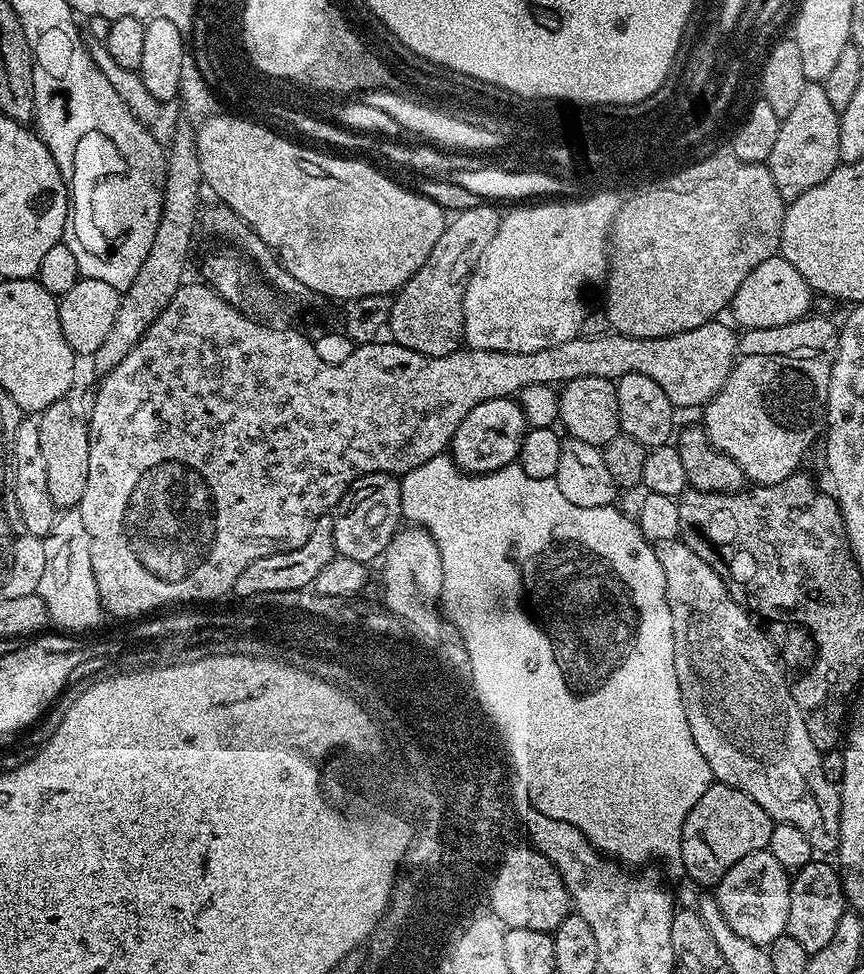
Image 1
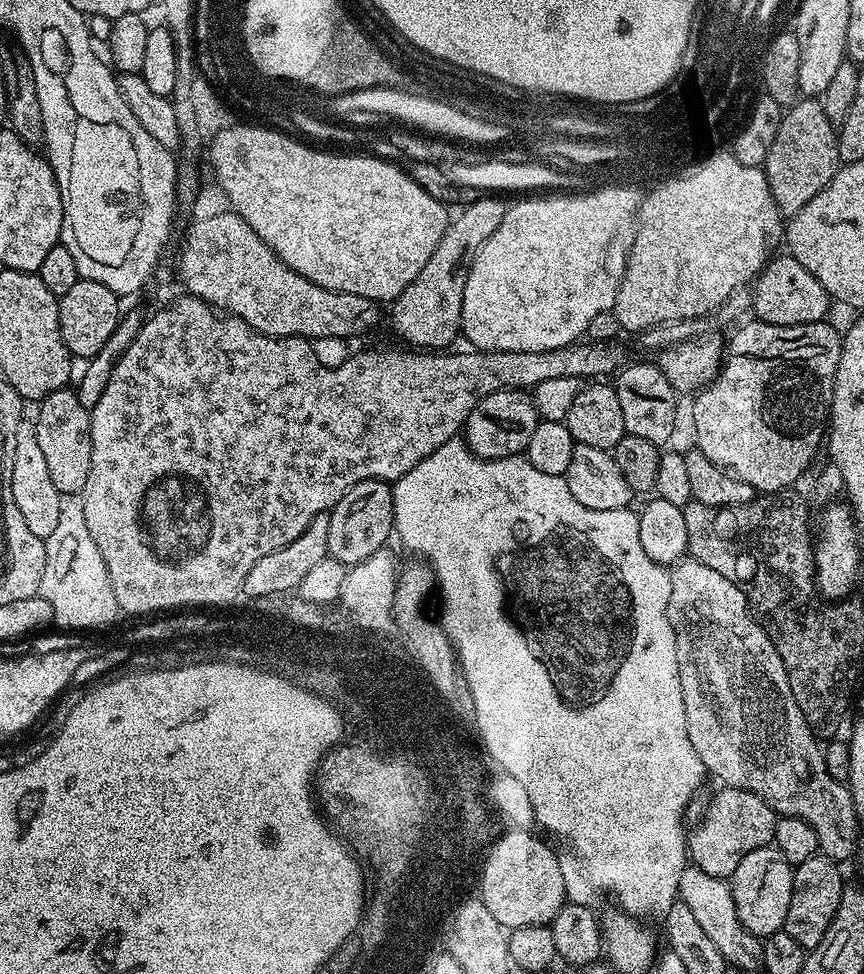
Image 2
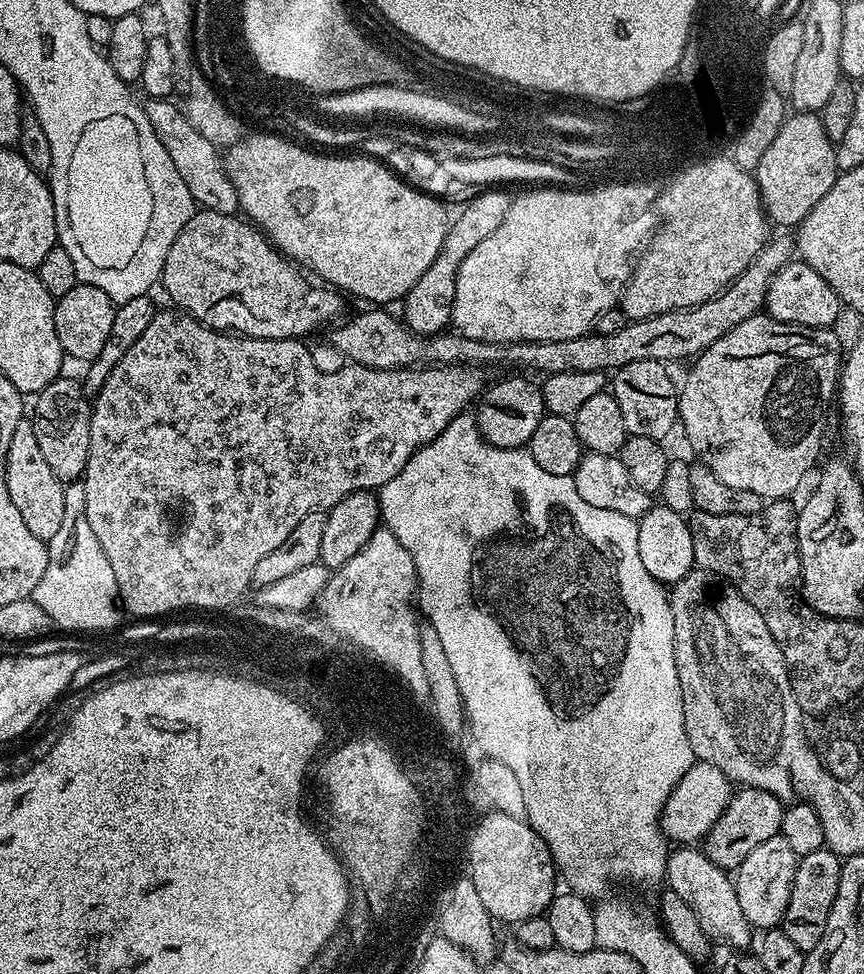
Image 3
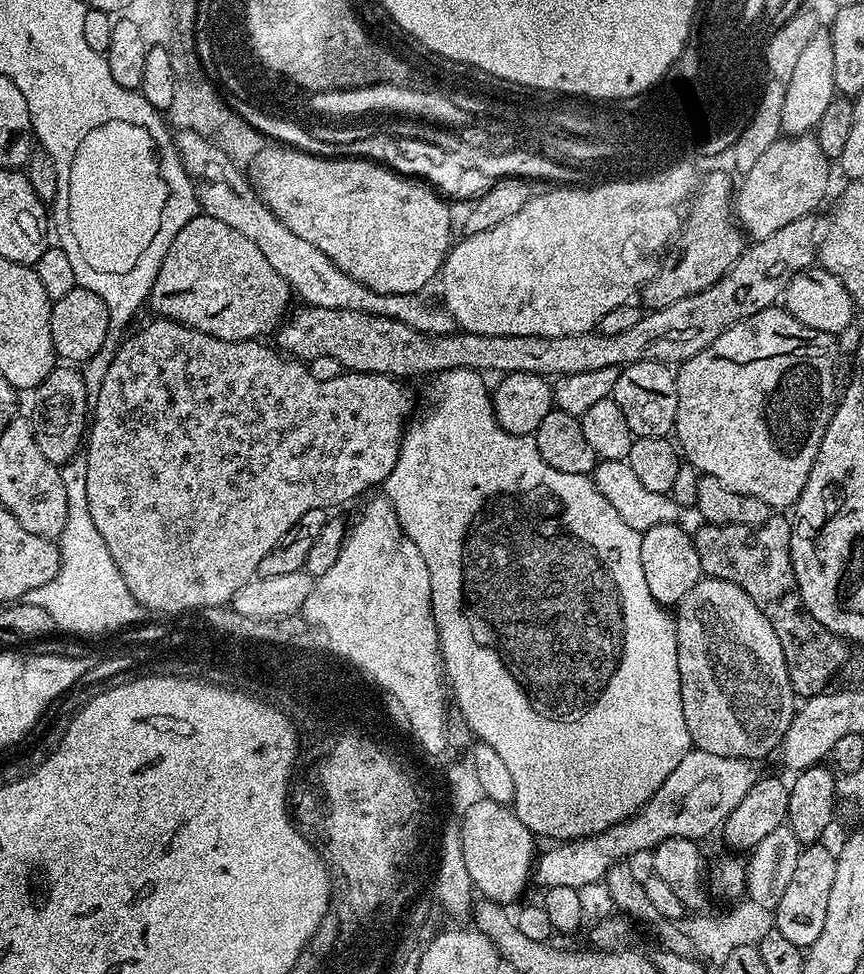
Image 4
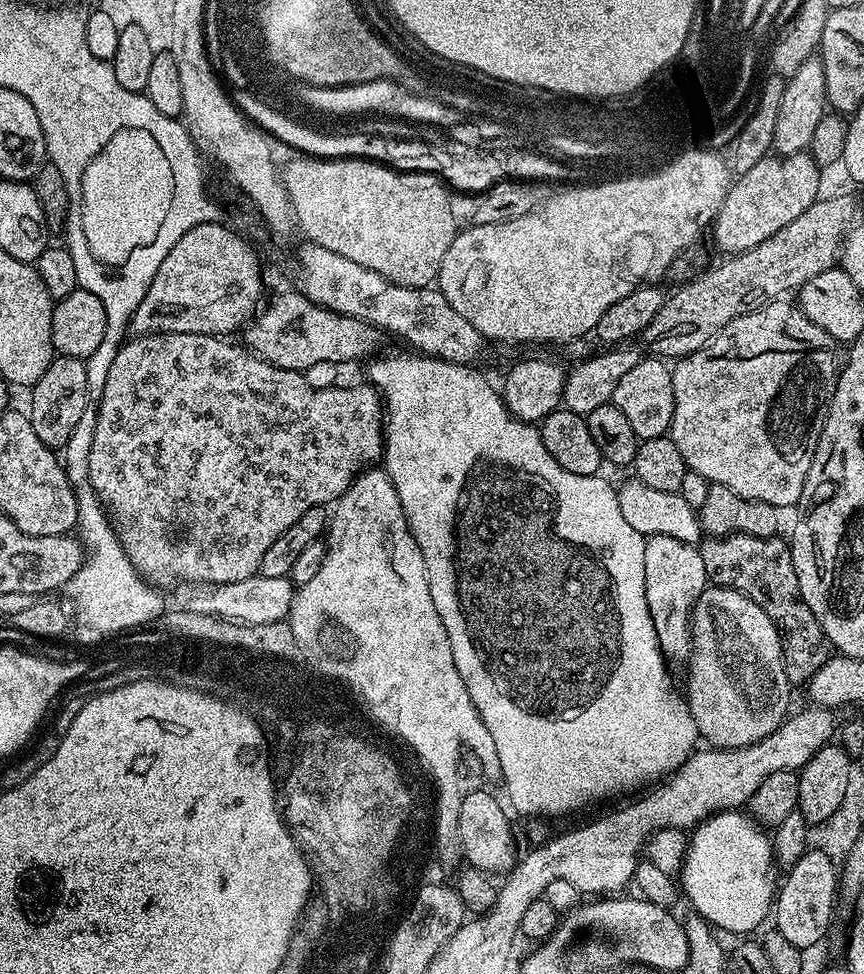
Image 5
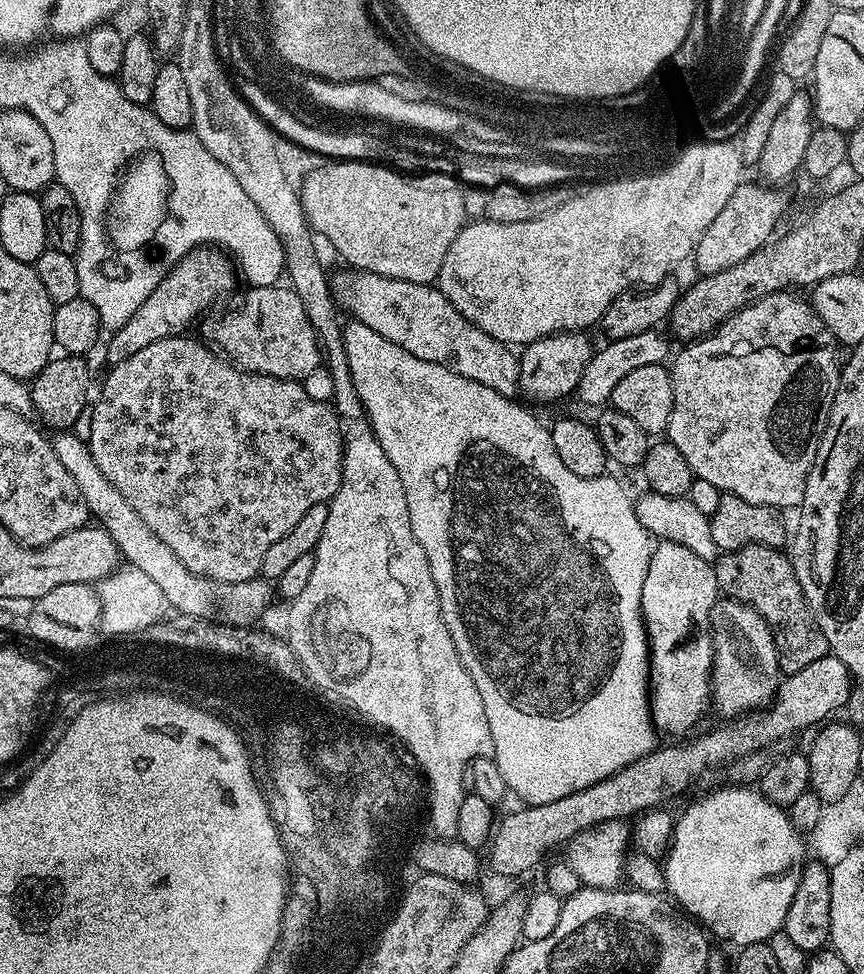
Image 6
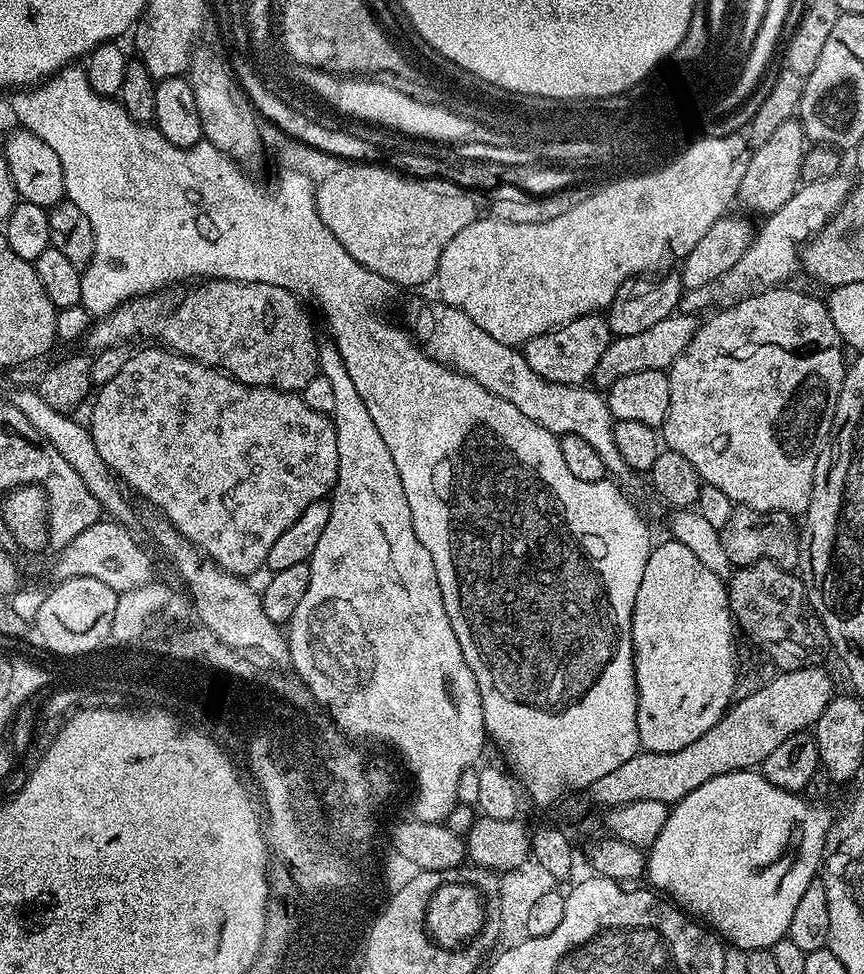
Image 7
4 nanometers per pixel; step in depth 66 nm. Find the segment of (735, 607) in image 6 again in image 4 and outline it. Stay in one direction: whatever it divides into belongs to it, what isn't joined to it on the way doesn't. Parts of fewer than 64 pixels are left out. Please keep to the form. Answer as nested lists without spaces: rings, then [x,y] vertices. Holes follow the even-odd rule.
[[[704,576],[674,608],[678,642],[678,674],[682,694],[682,718],[690,730],[692,748],[730,758],[757,758],[775,749],[796,716],[798,697],[788,677],[782,642],[770,626],[770,618],[734,582]]]

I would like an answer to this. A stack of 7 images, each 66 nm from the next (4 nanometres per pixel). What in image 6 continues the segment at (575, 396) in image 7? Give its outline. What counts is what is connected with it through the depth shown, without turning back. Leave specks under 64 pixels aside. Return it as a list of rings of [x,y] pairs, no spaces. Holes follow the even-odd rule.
[[[344,270],[340,277],[334,280],[334,295],[339,307],[349,313],[351,319],[362,322],[374,330],[374,334],[382,334],[394,346],[402,346],[414,358],[422,358],[422,362],[434,362],[438,366],[446,366],[446,370],[462,374],[462,378],[470,378],[490,390],[498,390],[498,394],[515,397],[520,383],[520,362],[517,353],[511,347],[486,334],[474,322],[470,322],[460,313],[443,294],[439,287],[432,284],[406,282],[398,278],[390,278],[373,272],[359,270]]]

